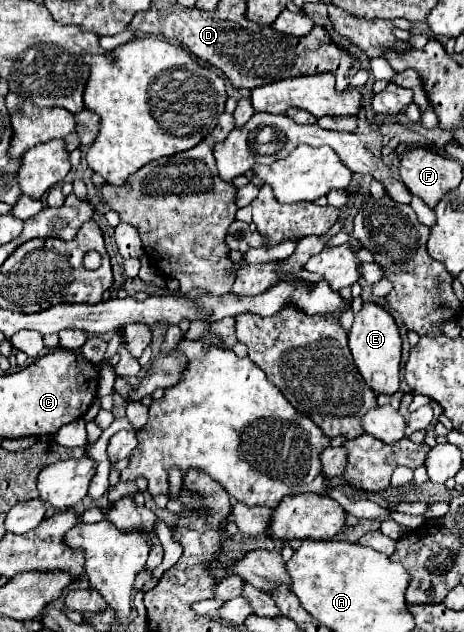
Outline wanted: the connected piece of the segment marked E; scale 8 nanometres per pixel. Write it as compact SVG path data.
M365 303L355 315L349 331L349 349L363 381L383 395L393 395L399 389L399 363L401 363L401 337L393 317L375 303Z

